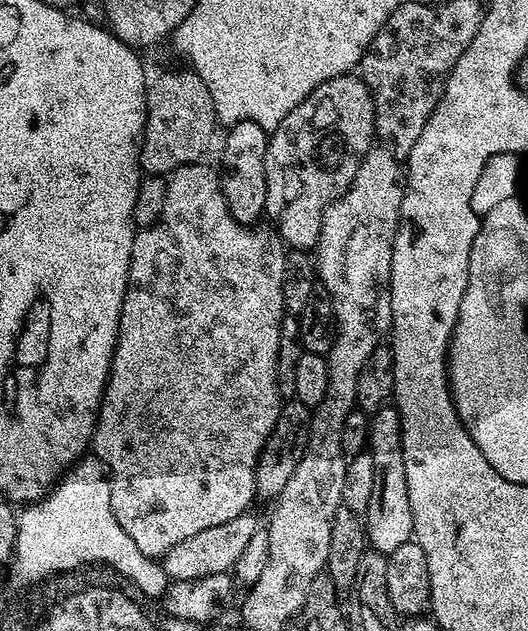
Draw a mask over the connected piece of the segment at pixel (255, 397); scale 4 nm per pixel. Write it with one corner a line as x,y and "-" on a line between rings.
207,162
197,164
186,164
181,166
175,172
170,173
167,180
167,193
165,194
165,210
161,218
152,228
144,228
136,231
135,241
133,242
133,254
131,255
131,269
127,279
127,293
121,306
121,318
119,319
119,336
115,339
115,353
111,359
111,373
107,375
107,385
103,391
103,400
99,404
99,414
95,417
95,434
93,437
93,452
99,463
105,466
109,473
111,482
112,508
113,514
117,516
117,521
121,524
121,530
133,538
134,545
138,547
141,554
152,557
162,558
166,552
177,542
185,542
185,538
193,538
193,534
201,534
201,530
209,530
209,526
221,526
221,522
229,522
229,518
237,518
243,512
248,511
252,506
251,499
256,499
257,489
255,486
255,467
259,464
259,455
263,453
265,442
273,430
273,426
279,417
281,407
281,397
279,394
279,383
277,382
277,366
279,365
279,335
281,334
281,322
285,315
283,305
283,283
289,275
288,245
284,244
282,238
274,227
259,228
260,226
248,226
239,224
233,218
229,206
225,202
223,193
223,181
220,173
215,172
207,165

